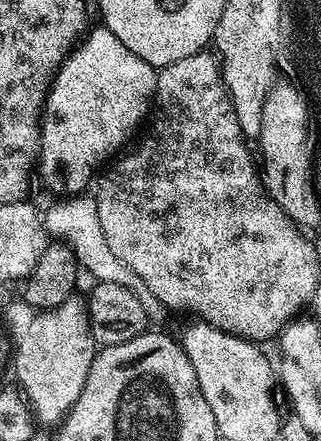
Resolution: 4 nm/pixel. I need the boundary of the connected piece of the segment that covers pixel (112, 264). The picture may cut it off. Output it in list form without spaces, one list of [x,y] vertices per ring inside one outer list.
[[[79,193],[74,196],[68,196],[56,200],[48,211],[44,212],[44,227],[48,234],[70,244],[74,249],[75,257],[79,260],[80,268],[87,270],[94,276],[93,279],[98,282],[121,285],[127,288],[137,301],[141,302],[141,309],[144,310],[148,326],[153,329],[166,328],[166,324],[171,317],[171,310],[163,301],[158,300],[150,291],[149,285],[133,273],[123,261],[117,260],[110,252],[109,245],[105,245],[105,237],[101,228],[101,219],[97,214],[96,199],[92,194]]]

